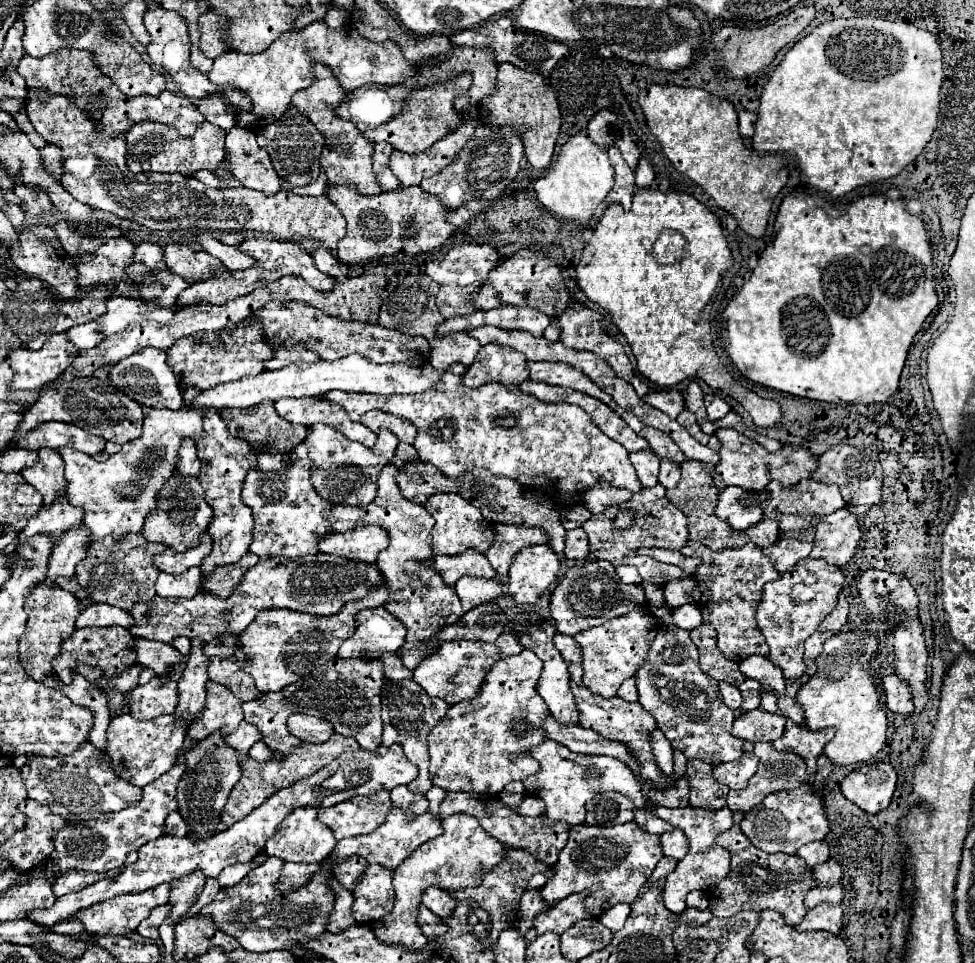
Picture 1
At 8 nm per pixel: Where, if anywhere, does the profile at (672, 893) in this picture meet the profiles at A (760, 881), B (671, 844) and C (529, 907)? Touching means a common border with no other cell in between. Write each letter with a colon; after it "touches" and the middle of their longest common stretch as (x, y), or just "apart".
A: touches (728, 852)
B: touches (686, 840)
C: apart

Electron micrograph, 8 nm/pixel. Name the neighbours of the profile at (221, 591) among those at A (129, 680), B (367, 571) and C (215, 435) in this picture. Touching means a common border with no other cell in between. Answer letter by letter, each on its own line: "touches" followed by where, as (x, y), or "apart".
A: apart
B: touches (234, 589)
C: touches (226, 564)

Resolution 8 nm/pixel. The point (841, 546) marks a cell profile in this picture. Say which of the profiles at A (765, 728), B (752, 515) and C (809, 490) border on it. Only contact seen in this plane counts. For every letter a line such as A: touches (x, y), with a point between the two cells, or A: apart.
A: apart
B: apart
C: touches (834, 510)

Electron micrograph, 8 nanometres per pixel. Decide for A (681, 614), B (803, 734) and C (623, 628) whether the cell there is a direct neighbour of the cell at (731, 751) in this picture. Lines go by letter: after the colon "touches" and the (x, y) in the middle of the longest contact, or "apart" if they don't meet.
A: touches (680, 627)
B: apart
C: touches (647, 652)

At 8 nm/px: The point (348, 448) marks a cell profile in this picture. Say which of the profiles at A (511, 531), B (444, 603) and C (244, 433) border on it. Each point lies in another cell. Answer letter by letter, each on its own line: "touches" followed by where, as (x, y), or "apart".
A: apart
B: touches (374, 495)
C: touches (301, 440)

